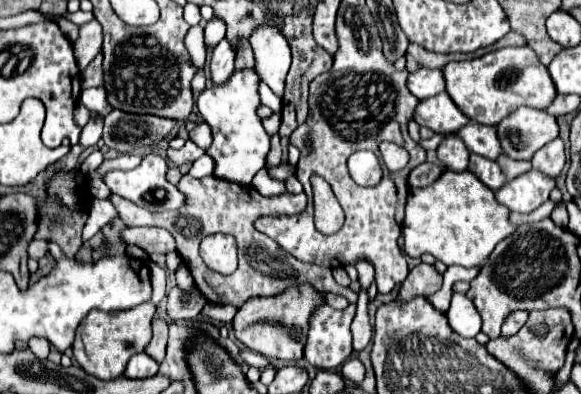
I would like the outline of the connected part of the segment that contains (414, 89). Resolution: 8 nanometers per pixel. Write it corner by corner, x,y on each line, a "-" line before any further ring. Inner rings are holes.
419,69
419,71
415,71
415,73
409,75
407,87
409,87
409,91
417,99
435,97
437,93
445,91
443,71
437,71
437,69

